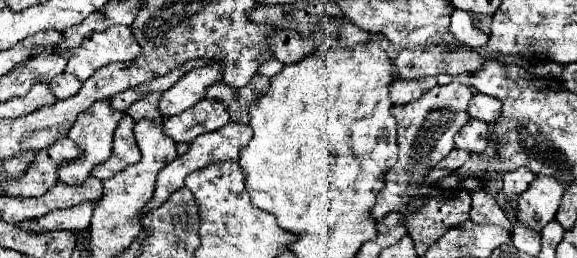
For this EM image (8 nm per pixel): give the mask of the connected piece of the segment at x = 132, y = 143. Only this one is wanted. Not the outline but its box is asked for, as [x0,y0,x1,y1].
[92,115,140,181]

